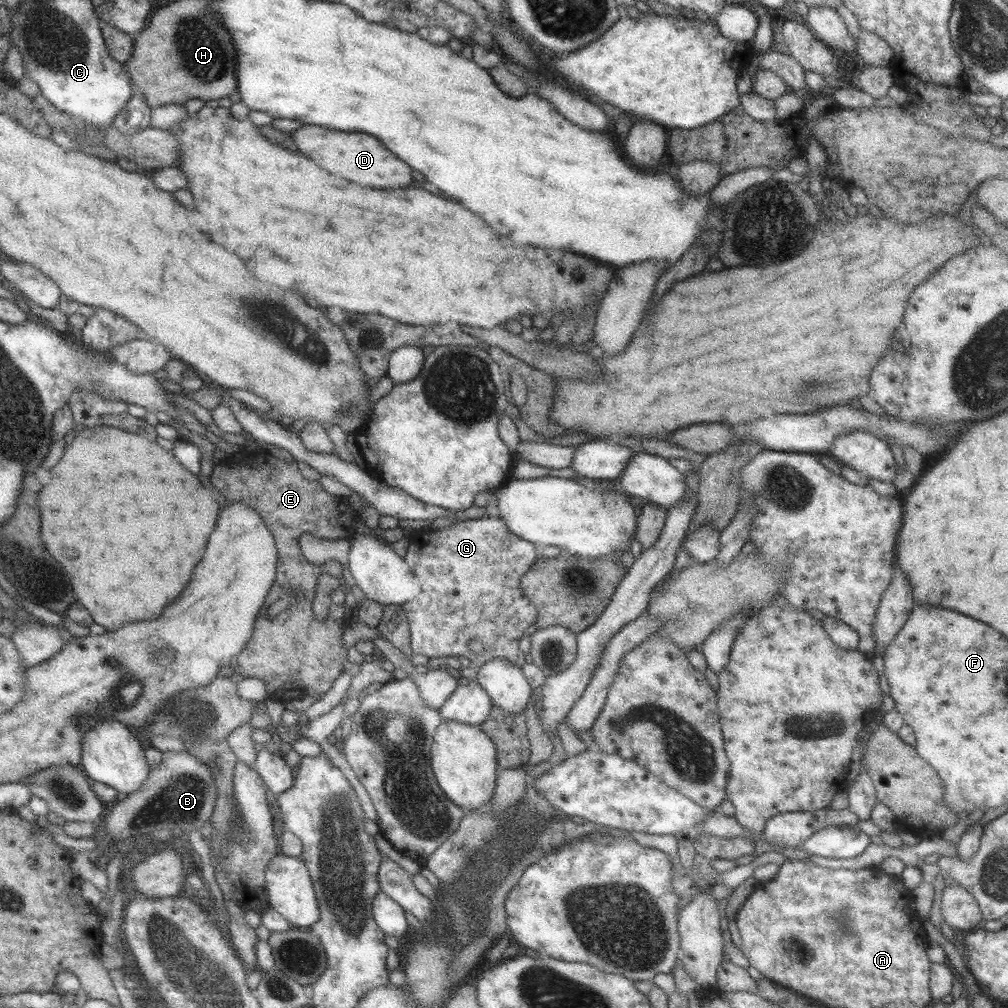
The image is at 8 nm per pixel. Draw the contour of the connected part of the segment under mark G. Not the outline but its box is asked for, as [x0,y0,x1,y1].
[401,516,537,667]

